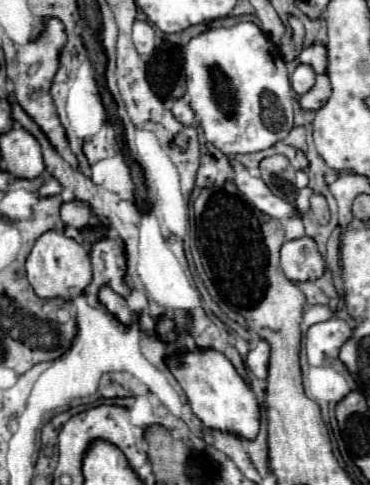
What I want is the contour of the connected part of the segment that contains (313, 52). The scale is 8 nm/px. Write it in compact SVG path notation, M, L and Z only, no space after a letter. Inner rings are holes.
M310 45L310 47L306 47L306 49L300 53L298 59L300 59L300 63L312 65L312 69L314 69L316 73L324 73L324 71L326 71L328 59L326 59L326 47L324 47L324 45Z

